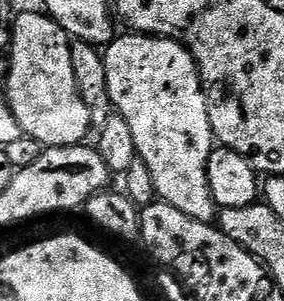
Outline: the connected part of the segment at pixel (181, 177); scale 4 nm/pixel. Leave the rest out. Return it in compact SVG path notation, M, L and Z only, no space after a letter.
M141 34L115 35L105 45L102 61L108 74L108 94L113 111L122 116L132 130L137 157L144 160L155 183L157 199L171 204L188 217L209 224L216 216L216 203L210 189L208 161L214 153L216 141L212 122L208 122L206 93L202 91L202 76L194 56L175 40Z

